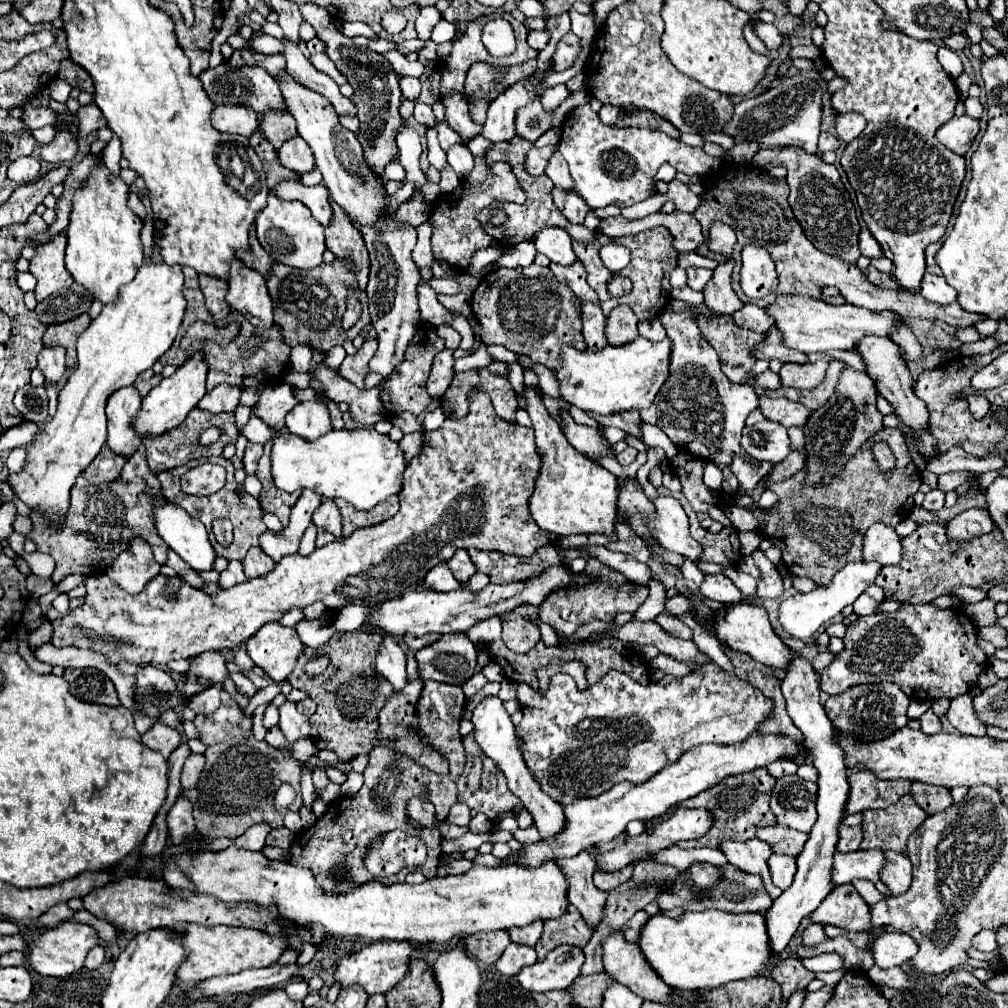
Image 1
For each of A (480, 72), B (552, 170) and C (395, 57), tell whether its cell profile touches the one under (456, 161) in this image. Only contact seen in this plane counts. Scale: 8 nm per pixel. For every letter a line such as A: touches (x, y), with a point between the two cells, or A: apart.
A: apart
B: apart
C: apart

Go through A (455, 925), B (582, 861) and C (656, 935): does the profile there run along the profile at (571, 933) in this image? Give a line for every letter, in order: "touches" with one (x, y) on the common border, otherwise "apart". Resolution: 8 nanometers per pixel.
A: touches (557, 917)
B: touches (582, 916)
C: apart

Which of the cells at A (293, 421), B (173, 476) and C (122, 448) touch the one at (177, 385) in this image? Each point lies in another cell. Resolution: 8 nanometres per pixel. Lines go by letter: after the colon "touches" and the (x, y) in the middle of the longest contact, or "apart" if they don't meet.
A: apart
B: apart
C: touches (133, 419)

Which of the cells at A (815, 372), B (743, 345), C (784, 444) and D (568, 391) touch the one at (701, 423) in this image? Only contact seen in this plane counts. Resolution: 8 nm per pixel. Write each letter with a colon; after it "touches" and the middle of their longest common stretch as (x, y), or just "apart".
A: touches (780, 380)
B: touches (714, 351)
C: touches (744, 448)
D: touches (668, 376)

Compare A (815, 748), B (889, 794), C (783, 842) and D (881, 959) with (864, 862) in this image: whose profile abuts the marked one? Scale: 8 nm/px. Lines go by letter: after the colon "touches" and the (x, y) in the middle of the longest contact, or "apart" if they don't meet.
A: touches (832, 869)
B: apart
C: apart
D: apart

